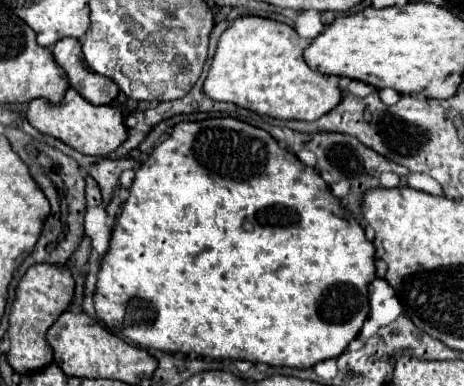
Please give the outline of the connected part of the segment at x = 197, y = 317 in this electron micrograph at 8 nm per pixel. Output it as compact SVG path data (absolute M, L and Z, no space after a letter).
M208 118L202 122L180 122L170 136L152 150L148 160L136 170L128 198L112 230L110 248L100 264L94 308L100 322L114 334L140 344L146 350L162 352L196 352L208 358L264 362L270 366L310 368L320 360L338 358L346 346L358 336L362 322L368 318L368 284L376 278L374 244L364 236L364 228L342 216L340 200L324 184L314 168L304 166L294 154L282 150L278 142L264 130L244 124L236 118Z

